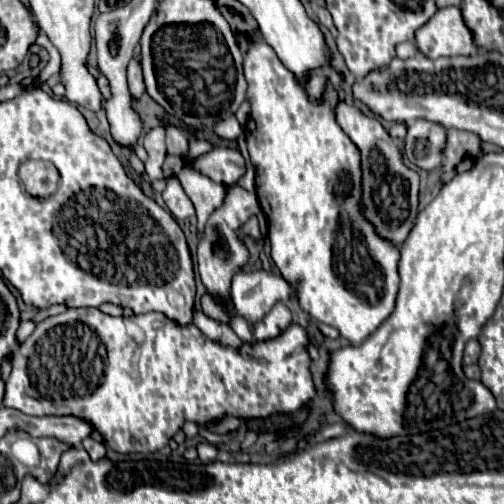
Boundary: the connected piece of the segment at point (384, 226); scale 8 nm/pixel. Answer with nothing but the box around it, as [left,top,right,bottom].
[335,102,419,246]

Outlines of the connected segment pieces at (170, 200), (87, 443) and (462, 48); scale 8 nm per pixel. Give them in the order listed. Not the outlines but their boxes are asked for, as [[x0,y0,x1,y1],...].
[[163,178,195,220],[83,438,105,460],[415,8,479,60]]

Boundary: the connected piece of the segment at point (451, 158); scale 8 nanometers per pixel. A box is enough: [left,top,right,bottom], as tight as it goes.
[441,130,483,184]

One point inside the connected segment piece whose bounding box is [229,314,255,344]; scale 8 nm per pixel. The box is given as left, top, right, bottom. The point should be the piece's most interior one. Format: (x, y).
(240, 327)

